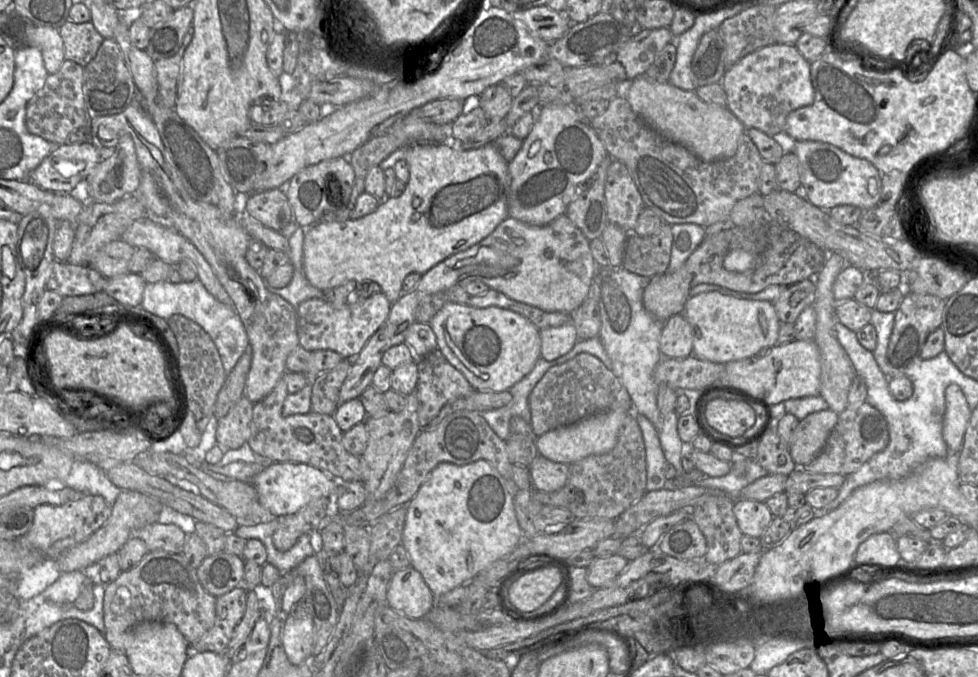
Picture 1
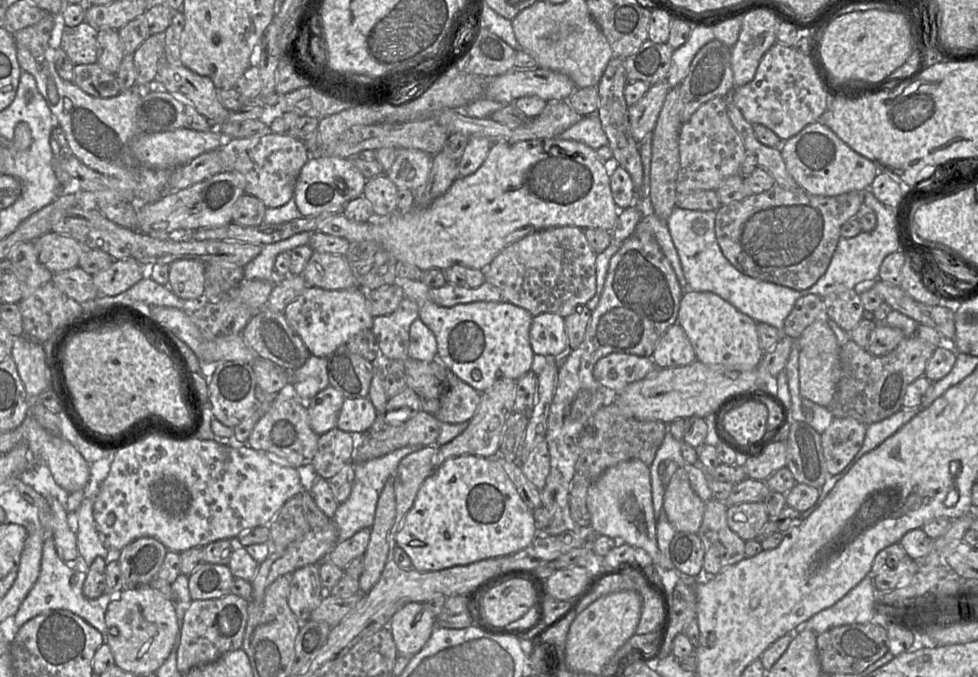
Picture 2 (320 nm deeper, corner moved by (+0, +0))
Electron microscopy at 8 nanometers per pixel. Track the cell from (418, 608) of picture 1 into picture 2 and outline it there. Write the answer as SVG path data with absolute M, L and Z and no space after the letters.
M410 602L391 618L391 630L398 655L413 657L428 642L436 626L436 617L424 603Z

